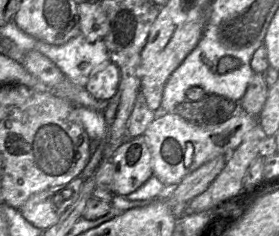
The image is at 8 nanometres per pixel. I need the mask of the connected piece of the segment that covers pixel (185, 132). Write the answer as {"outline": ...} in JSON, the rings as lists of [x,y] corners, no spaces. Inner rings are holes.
{"outline":[[[242,109],[223,122],[204,125],[192,124],[175,112],[155,113],[154,120],[144,131],[144,137],[152,155],[153,174],[156,175],[165,186],[173,188],[178,185],[185,176],[204,163],[219,155],[230,155],[242,143],[246,134],[257,124],[257,117],[248,114]]]}

